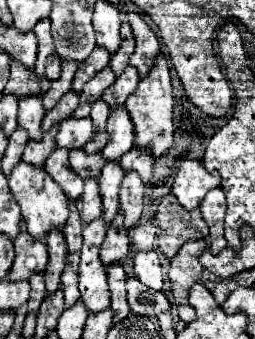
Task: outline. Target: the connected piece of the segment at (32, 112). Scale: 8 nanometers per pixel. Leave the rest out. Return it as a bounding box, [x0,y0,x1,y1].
[18,98,44,140]

